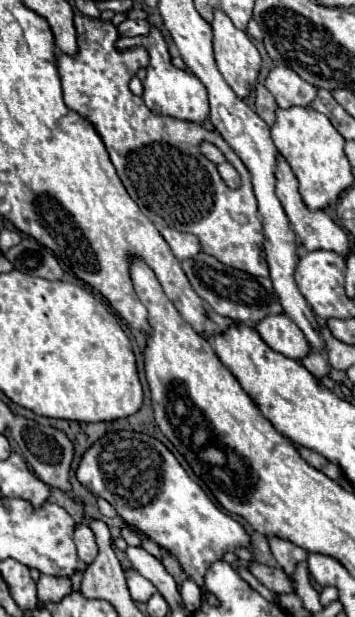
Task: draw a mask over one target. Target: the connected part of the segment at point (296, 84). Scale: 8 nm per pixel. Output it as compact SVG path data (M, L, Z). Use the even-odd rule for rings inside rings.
M276 66L266 78L266 88L274 94L280 108L308 106L316 98L316 88L292 72L288 66Z

